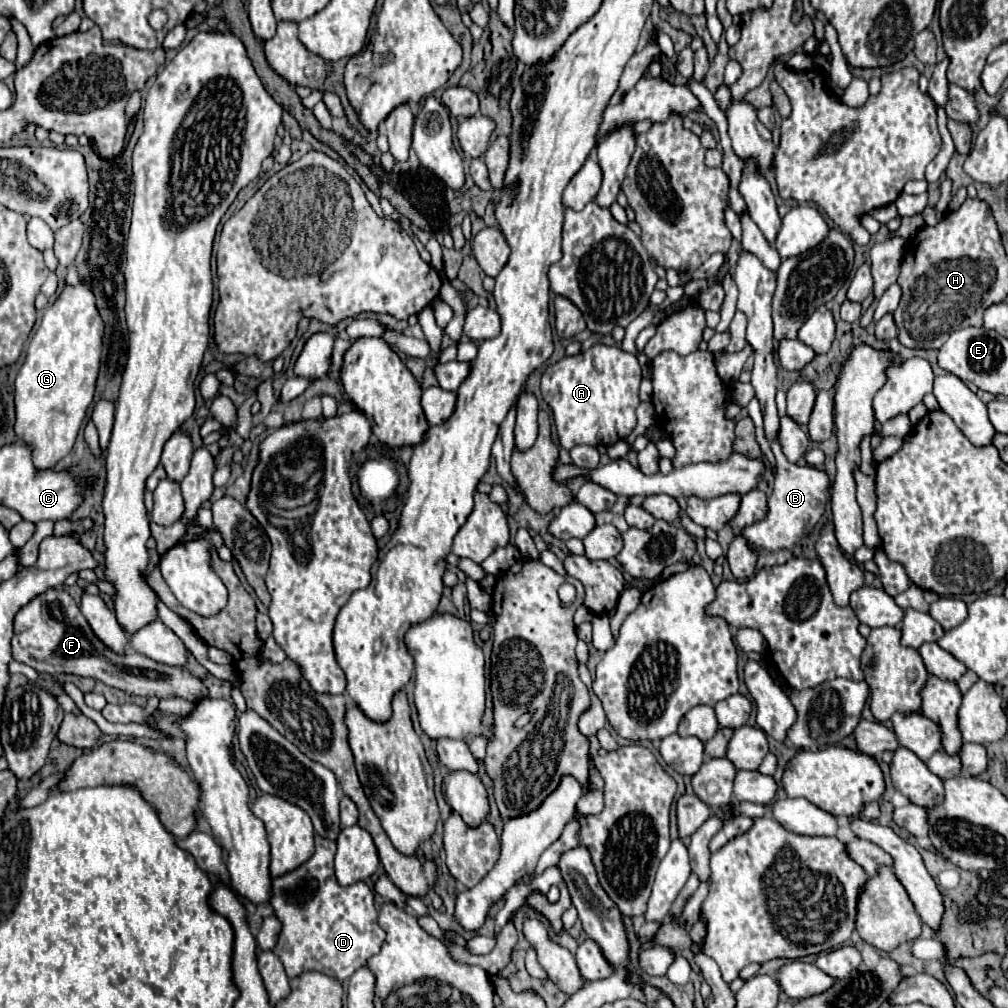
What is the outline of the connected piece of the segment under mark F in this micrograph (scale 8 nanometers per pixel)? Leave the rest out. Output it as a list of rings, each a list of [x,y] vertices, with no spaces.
[[[49,588],[43,594],[35,596],[27,606],[23,606],[15,616],[15,636],[11,640],[13,658],[33,666],[37,672],[49,674],[77,674],[83,678],[95,678],[103,684],[123,690],[131,696],[179,696],[191,702],[199,694],[209,694],[205,684],[183,668],[159,664],[143,654],[125,652],[117,654],[109,650],[91,630],[83,618],[77,602],[63,588]]]

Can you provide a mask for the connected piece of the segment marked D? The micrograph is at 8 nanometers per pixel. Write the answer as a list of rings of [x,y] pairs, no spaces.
[[[315,836],[315,854],[293,872],[273,878],[269,904],[281,922],[279,944],[273,952],[283,962],[289,978],[317,970],[345,982],[355,970],[365,966],[385,942],[385,932],[377,924],[371,888],[365,882],[341,886],[333,872],[333,856],[335,842]]]

